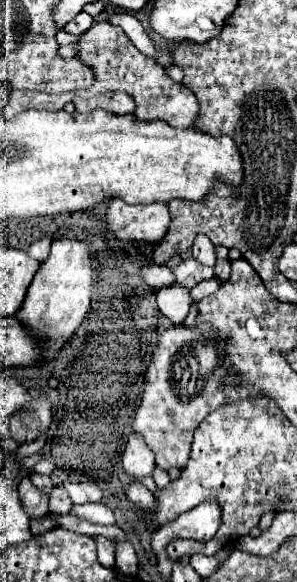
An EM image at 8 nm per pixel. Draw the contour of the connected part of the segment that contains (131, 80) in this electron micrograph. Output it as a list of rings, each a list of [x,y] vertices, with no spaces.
[[[96,22],[92,28],[76,42],[78,54],[76,58],[88,64],[94,72],[94,84],[86,90],[86,96],[98,96],[106,92],[126,92],[136,102],[134,116],[138,120],[164,120],[176,128],[192,128],[194,120],[198,118],[200,104],[196,96],[178,82],[172,82],[164,68],[160,68],[152,58],[144,56],[124,34],[122,28],[112,26],[108,22]]]

